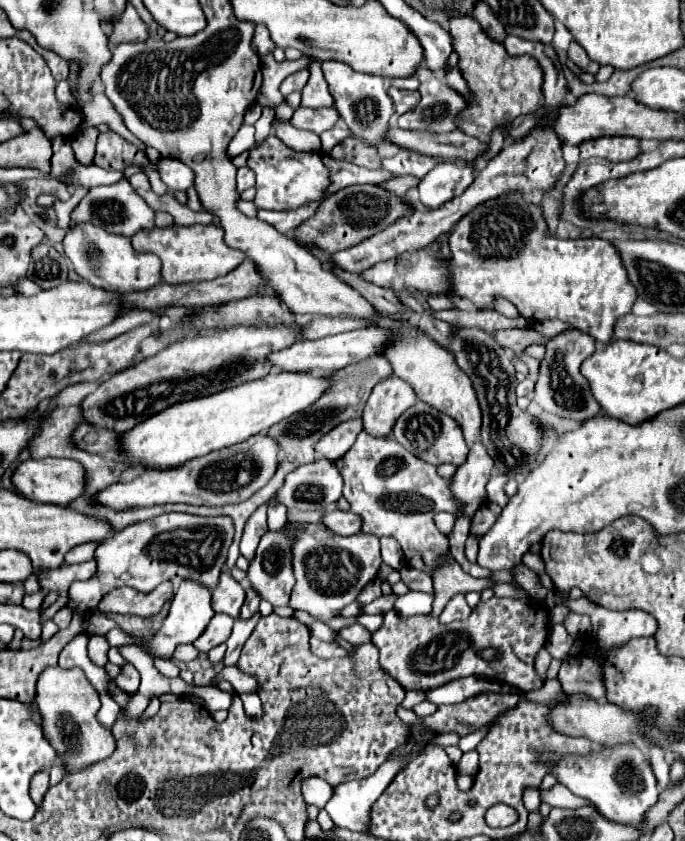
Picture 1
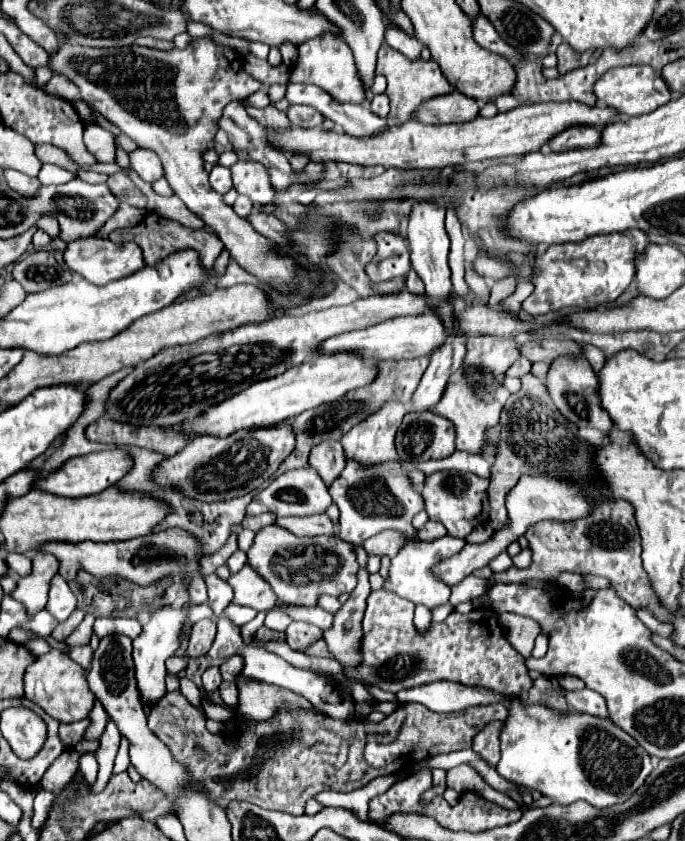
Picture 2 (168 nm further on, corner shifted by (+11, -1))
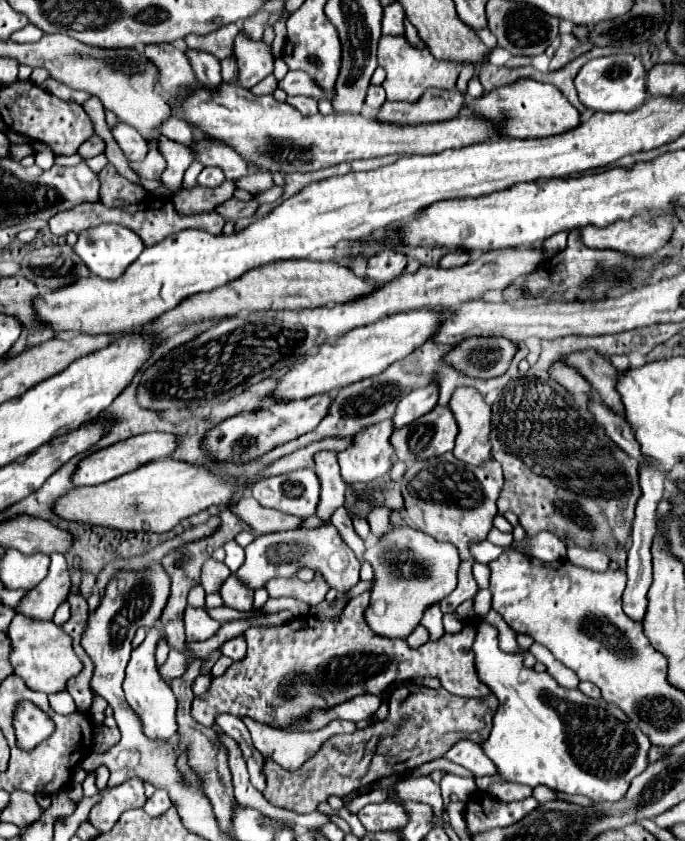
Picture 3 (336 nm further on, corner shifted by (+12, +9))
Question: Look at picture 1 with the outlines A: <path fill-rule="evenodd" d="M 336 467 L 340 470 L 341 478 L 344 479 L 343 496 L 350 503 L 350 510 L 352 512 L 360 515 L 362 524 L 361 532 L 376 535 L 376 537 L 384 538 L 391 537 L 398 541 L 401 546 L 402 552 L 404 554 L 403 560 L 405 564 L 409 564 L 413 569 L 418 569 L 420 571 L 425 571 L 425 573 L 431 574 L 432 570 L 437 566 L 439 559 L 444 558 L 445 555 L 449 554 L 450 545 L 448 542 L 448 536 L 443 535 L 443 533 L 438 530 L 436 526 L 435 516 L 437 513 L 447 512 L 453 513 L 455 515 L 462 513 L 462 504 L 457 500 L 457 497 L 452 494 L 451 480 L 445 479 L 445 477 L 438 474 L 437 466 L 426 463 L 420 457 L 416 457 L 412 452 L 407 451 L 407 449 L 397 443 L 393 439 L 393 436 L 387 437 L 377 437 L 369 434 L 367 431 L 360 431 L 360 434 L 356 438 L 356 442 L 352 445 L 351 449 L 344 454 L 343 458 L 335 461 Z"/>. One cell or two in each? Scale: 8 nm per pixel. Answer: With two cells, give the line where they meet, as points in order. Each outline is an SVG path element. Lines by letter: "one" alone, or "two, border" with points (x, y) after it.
A: one

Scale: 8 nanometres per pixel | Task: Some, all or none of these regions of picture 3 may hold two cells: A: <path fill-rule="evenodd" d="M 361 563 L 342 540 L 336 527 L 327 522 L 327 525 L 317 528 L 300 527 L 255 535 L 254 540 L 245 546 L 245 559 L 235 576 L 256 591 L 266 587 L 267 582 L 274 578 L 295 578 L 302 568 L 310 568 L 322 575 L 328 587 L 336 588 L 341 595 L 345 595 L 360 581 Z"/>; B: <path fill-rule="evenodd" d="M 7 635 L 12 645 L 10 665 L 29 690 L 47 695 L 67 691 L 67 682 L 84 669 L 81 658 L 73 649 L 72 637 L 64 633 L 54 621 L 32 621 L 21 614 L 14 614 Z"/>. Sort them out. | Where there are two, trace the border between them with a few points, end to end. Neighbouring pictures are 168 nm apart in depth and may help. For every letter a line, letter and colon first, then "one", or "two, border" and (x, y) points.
A: one
B: one

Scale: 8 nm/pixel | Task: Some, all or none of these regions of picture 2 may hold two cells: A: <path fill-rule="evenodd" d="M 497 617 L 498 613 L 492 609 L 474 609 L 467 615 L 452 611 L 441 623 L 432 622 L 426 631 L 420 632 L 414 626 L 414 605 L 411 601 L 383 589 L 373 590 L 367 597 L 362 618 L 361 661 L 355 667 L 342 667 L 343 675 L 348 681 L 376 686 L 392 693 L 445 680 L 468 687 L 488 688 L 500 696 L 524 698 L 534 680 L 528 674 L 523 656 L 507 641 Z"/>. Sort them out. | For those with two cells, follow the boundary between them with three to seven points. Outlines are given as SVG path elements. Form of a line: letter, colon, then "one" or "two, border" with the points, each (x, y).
A: one

